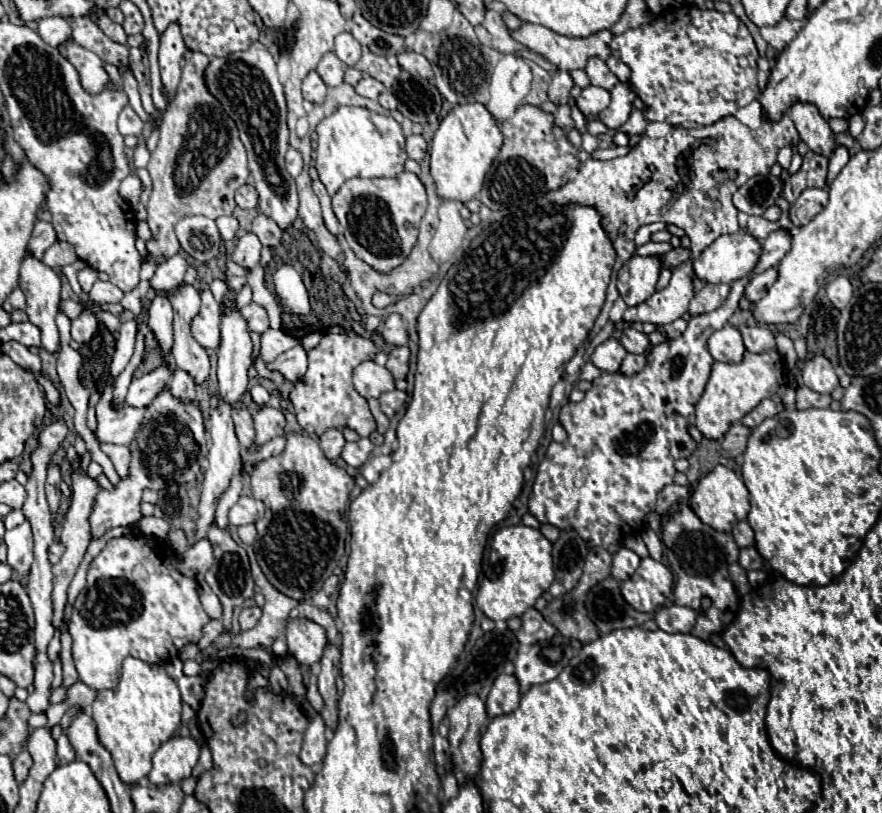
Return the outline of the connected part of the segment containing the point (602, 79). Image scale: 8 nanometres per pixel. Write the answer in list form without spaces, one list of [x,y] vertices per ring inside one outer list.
[[[595,56],[587,60],[585,72],[587,72],[587,76],[589,76],[589,80],[591,80],[593,86],[601,86],[605,90],[611,90],[619,82],[617,76],[609,72],[607,64],[601,58],[595,58]]]

